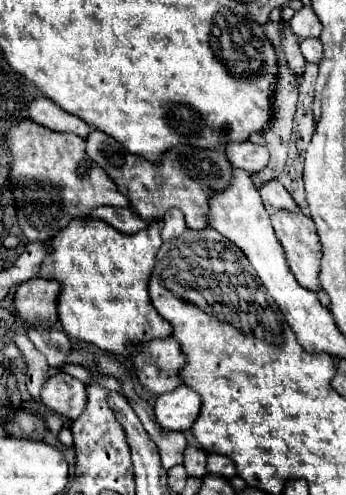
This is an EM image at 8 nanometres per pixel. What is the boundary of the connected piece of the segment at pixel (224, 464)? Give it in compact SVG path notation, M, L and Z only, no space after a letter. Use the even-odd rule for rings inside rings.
M208 455L208 471L214 475L222 475L226 479L236 477L236 465L226 455Z

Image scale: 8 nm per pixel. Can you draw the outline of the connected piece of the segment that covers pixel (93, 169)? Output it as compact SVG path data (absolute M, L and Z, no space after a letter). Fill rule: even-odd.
M30 119L14 125L6 137L12 153L12 193L16 195L18 223L28 241L48 241L56 237L72 219L86 217L100 205L130 207L114 181L86 155L86 141L74 133L50 131Z

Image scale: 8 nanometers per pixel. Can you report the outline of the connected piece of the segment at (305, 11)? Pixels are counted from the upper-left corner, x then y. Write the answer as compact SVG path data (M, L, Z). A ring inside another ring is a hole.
M302 7L300 11L296 11L296 15L290 21L294 33L298 35L298 39L306 39L306 37L318 37L322 33L322 23L316 17L316 13L310 7Z

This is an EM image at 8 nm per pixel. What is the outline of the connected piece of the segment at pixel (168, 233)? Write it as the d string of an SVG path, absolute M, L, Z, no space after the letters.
M168 209L162 223L164 223L164 227L162 227L162 239L164 241L180 237L184 233L184 229L186 229L184 213L180 213L180 209Z

